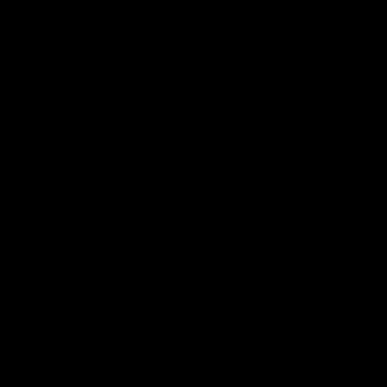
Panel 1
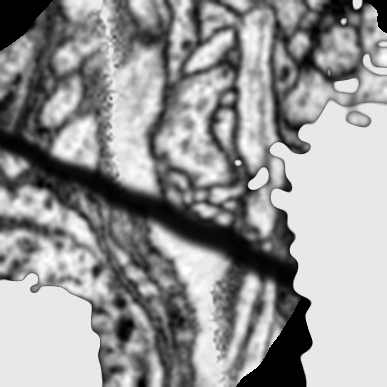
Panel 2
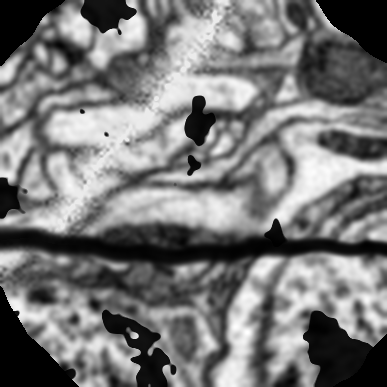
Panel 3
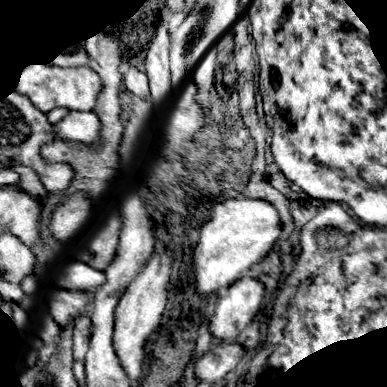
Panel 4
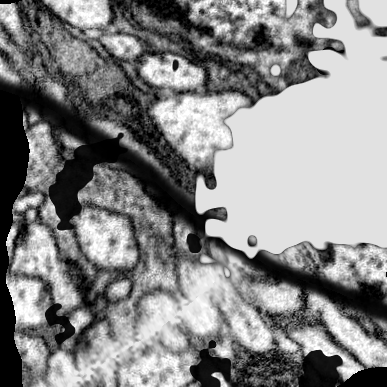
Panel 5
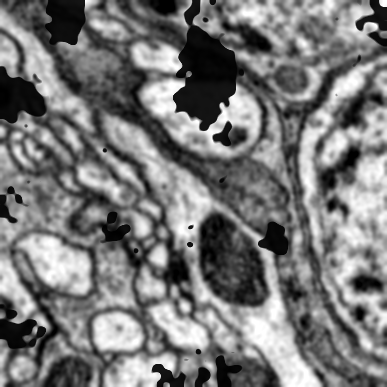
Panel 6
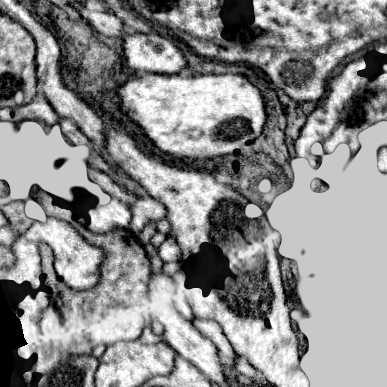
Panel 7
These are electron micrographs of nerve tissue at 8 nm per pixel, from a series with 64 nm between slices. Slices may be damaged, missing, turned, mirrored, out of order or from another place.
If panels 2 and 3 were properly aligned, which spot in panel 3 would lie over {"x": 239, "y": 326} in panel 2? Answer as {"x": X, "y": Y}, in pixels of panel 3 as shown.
{"x": 378, "y": 134}

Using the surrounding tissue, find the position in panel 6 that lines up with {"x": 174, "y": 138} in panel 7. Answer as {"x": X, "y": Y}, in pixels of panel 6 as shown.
{"x": 181, "y": 139}

